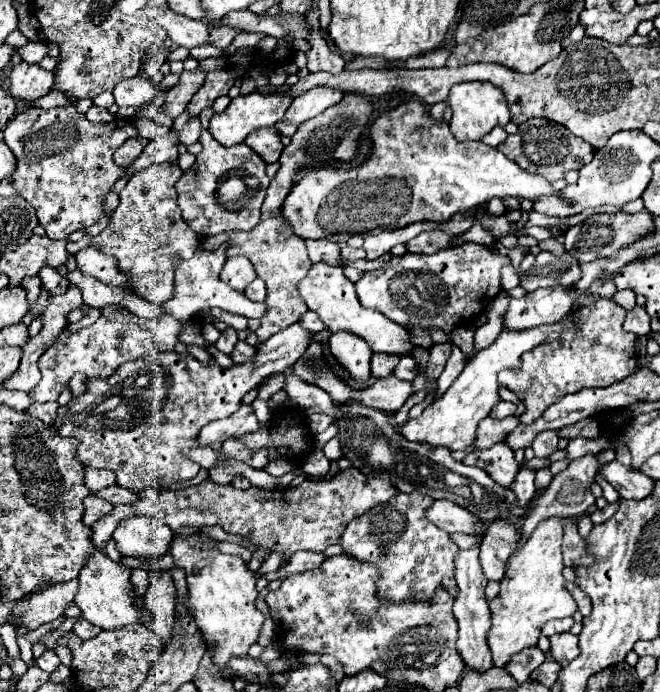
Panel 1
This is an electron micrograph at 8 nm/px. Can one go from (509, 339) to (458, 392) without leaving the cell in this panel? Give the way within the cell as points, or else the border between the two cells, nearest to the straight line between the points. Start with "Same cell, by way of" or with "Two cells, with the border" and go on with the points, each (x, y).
Same cell, by way of (458, 391)

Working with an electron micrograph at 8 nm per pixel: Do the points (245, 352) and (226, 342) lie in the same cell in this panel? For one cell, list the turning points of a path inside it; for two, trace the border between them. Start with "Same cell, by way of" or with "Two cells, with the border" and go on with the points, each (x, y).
Two cells, with the border (230, 356), (230, 354), (234, 351), (235, 345), (239, 341)

